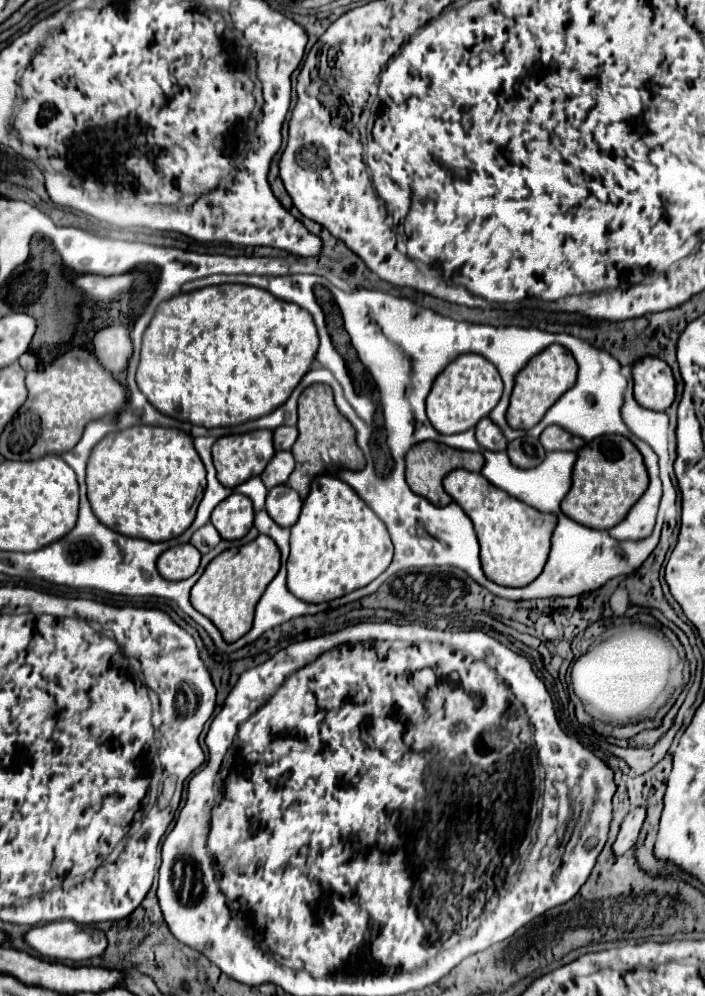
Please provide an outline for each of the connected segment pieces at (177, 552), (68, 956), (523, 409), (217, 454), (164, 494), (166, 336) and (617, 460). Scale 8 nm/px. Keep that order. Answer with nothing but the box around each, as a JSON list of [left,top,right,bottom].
[[156,544,200,580],[24,920,108,962],[506,344,576,430],[212,430,274,488],[86,426,206,542],[136,286,316,428],[562,434,648,530]]

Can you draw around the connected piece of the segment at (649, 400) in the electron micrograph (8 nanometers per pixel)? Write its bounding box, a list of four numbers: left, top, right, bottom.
[632,356,676,412]

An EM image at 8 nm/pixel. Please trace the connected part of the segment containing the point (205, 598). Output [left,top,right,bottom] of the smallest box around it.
[190,534,280,642]

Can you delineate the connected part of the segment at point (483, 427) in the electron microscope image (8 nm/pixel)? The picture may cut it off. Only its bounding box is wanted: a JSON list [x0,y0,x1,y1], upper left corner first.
[476,418,508,452]

